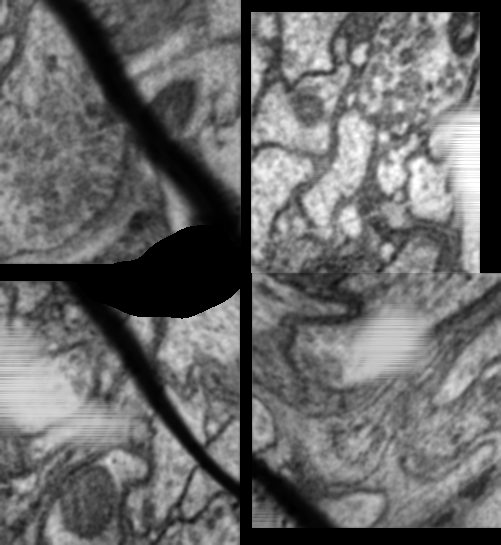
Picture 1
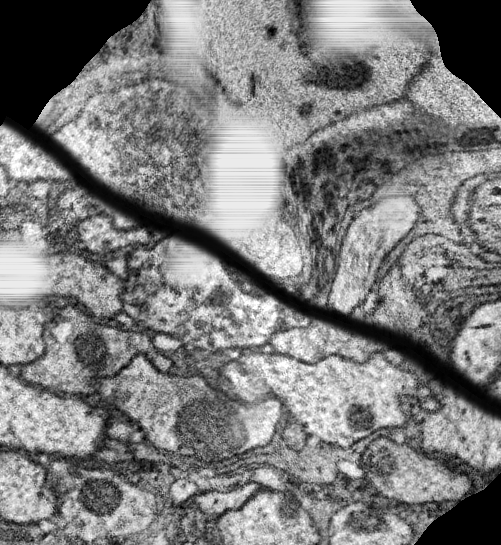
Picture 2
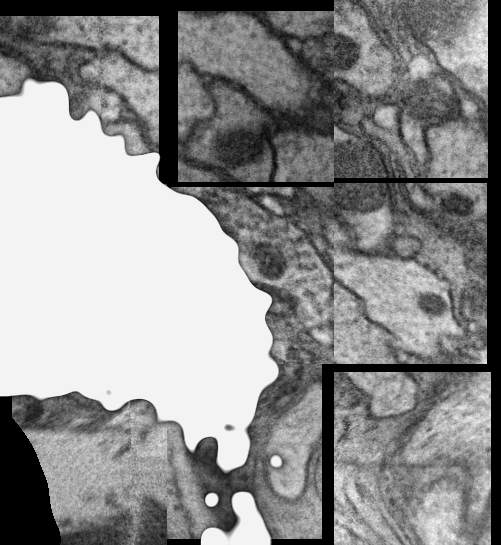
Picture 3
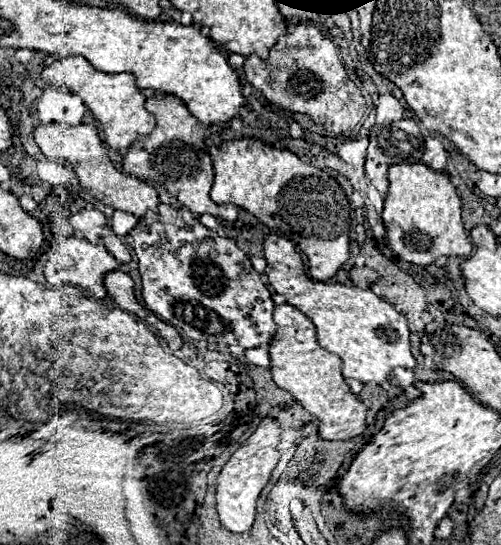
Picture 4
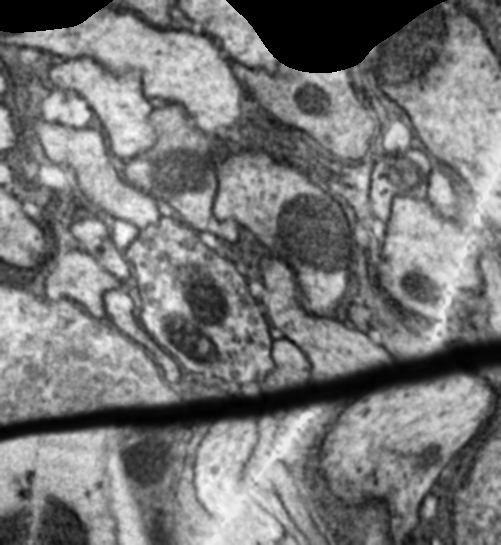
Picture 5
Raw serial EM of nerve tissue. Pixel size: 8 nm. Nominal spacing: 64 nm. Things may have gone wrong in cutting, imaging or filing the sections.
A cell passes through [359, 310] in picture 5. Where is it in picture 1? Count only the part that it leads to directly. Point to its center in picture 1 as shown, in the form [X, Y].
[141, 431]

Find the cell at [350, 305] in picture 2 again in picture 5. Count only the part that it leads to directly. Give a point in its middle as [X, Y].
[217, 465]

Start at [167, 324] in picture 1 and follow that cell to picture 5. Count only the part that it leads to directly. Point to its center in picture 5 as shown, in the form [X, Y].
[423, 407]

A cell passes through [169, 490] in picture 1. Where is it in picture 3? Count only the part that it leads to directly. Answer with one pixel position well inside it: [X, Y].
[403, 296]

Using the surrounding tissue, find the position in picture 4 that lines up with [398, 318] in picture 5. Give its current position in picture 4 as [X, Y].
[397, 272]

